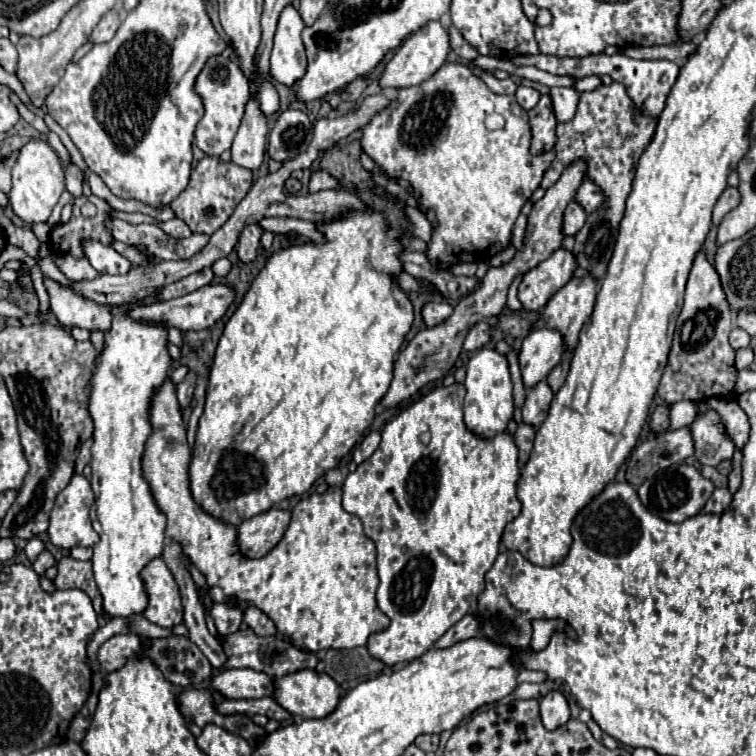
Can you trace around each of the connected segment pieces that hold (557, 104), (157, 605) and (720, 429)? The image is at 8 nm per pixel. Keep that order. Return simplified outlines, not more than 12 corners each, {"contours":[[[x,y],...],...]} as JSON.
{"contours":[[[550,88],[558,122],[568,122],[578,106],[574,88]],[[164,560],[142,570],[144,616],[162,628],[182,624],[180,588]],[[716,410],[690,424],[700,464],[732,458],[734,442]]]}

